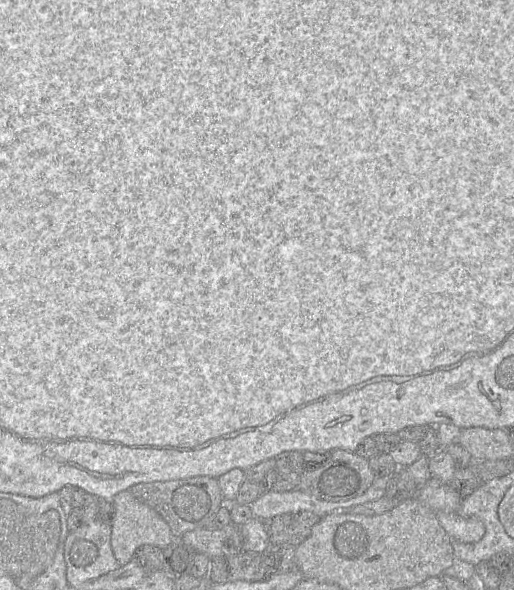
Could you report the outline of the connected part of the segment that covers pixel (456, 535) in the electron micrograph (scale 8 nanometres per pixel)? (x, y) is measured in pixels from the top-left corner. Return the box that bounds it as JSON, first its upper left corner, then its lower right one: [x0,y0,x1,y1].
[436,512,485,543]

